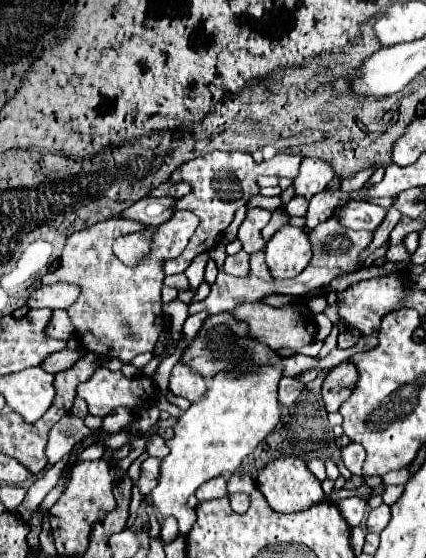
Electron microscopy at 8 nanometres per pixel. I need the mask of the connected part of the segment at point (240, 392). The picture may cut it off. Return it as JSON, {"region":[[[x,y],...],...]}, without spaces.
{"region":[[[261,366],[255,374],[217,374],[207,382],[207,396],[191,404],[173,426],[175,436],[167,440],[169,454],[161,460],[157,486],[151,490],[151,502],[161,516],[175,516],[183,534],[195,522],[195,510],[187,506],[187,498],[195,490],[217,476],[233,474],[241,460],[249,456],[265,436],[277,426],[281,410],[277,402],[277,382],[283,366]]]}

